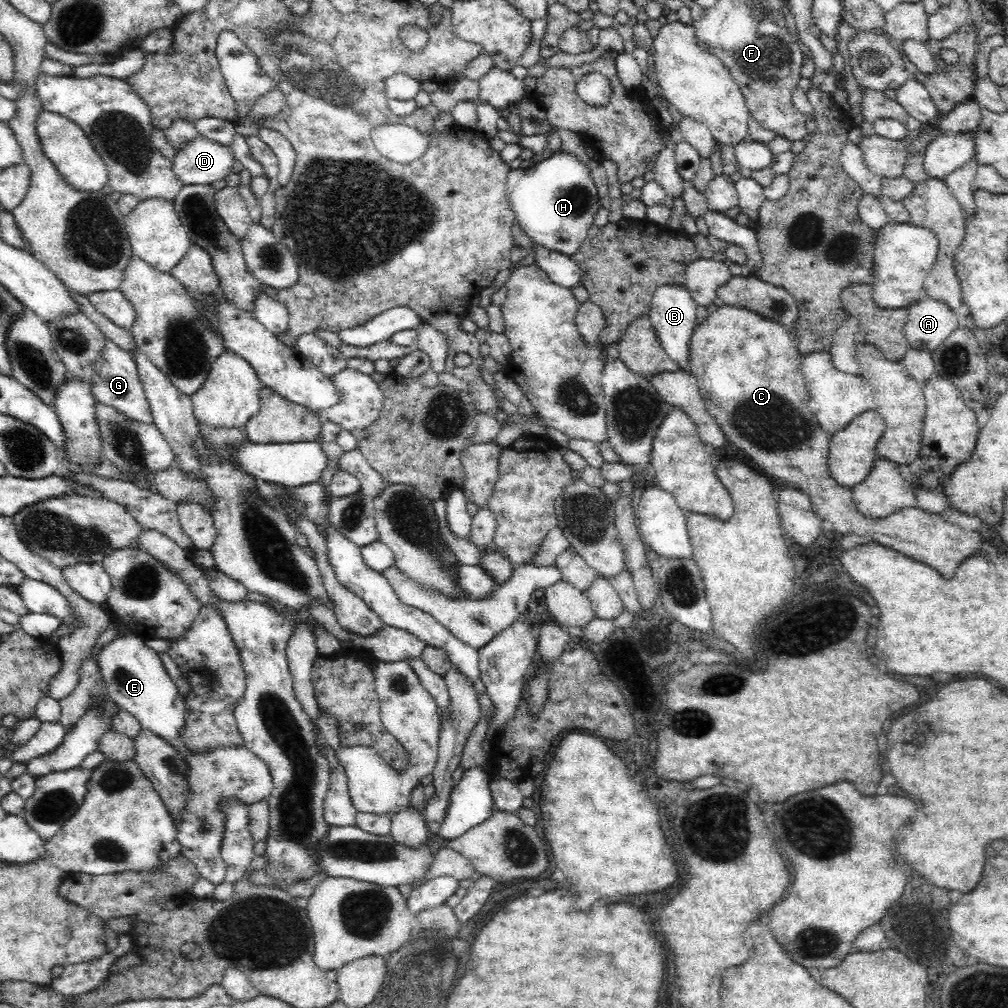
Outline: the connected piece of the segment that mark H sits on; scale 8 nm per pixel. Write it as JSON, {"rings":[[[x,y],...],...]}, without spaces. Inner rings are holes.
{"rings":[[[562,150],[526,169],[511,170],[507,174],[505,197],[514,213],[515,224],[534,244],[567,256],[580,248],[601,207],[588,166]]]}

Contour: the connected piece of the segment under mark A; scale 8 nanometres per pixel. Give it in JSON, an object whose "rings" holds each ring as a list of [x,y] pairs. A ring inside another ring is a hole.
{"rings":[[[926,296],[907,307],[908,316],[904,328],[904,337],[909,346],[916,350],[932,352],[940,343],[944,342],[951,332],[961,326],[963,321],[958,319],[947,302]]]}

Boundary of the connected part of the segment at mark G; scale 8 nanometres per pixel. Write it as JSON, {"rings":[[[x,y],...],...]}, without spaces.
{"rings":[[[106,339],[104,356],[96,362],[96,375],[98,376],[94,378],[91,392],[97,403],[112,406],[112,409],[130,421],[144,424],[154,423],[152,408],[146,399],[146,391],[140,381],[135,361],[125,350],[120,349],[108,339]]]}

